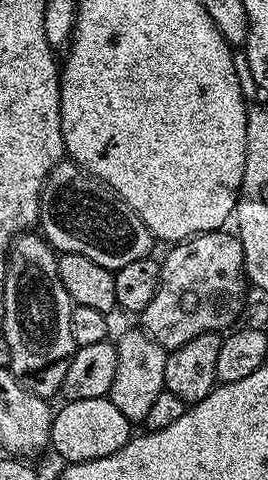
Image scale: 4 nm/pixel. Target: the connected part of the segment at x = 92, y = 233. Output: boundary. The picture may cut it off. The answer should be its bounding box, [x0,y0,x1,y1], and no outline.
[39,159,155,271]

